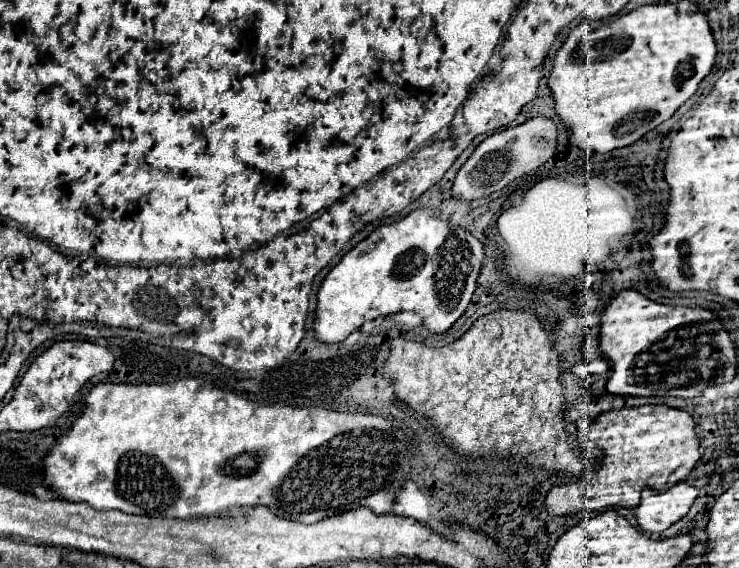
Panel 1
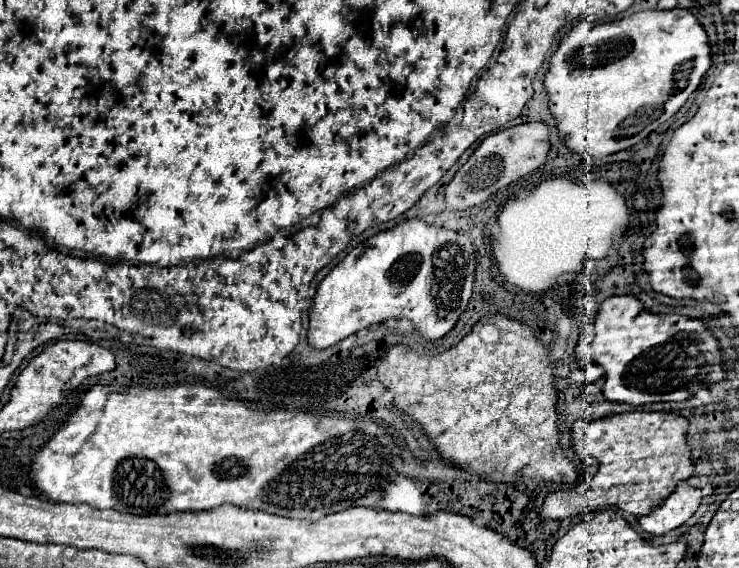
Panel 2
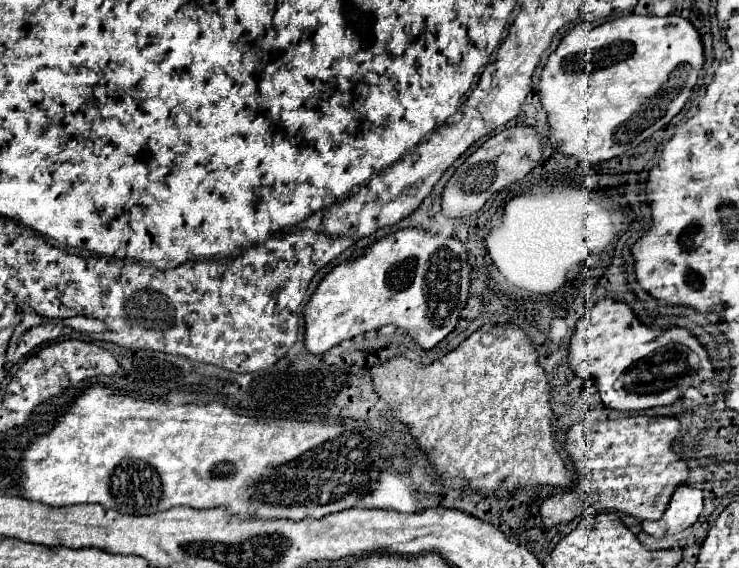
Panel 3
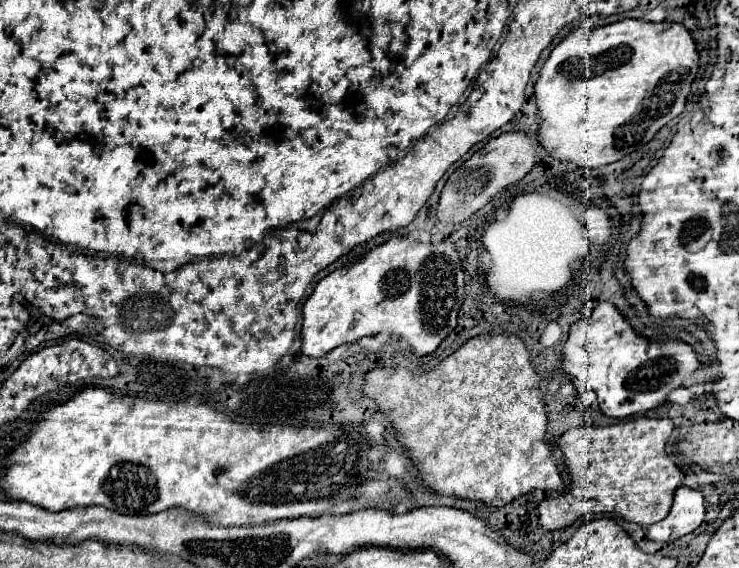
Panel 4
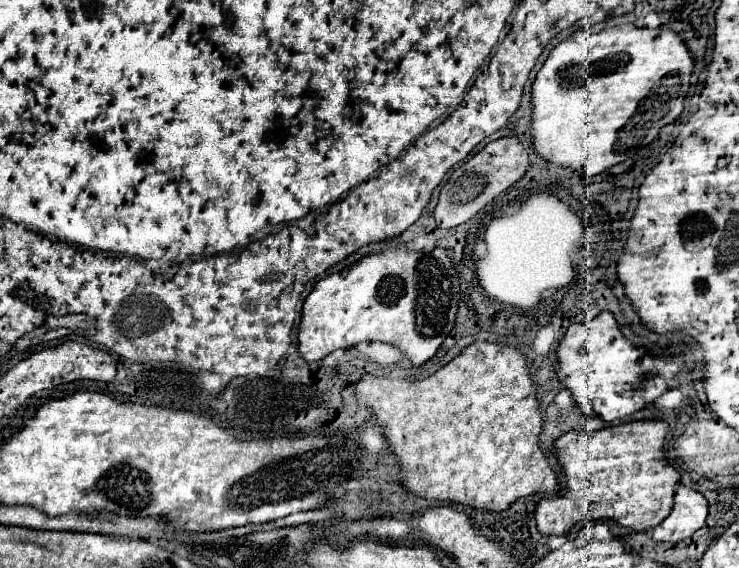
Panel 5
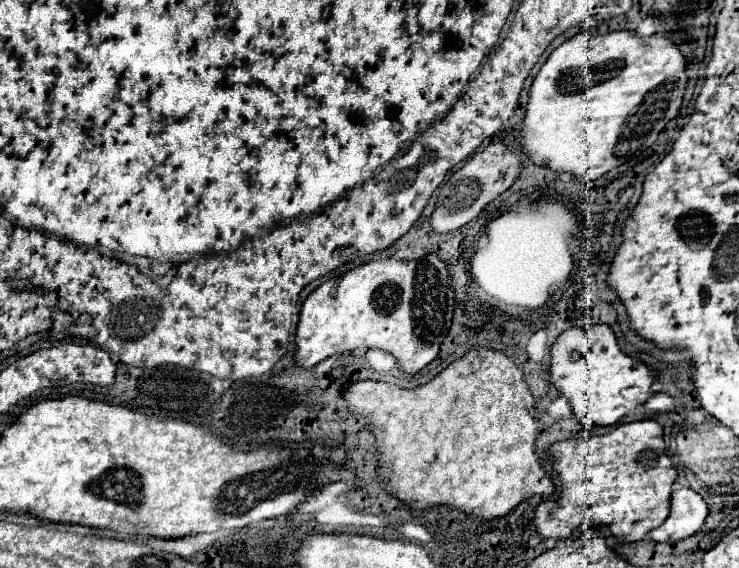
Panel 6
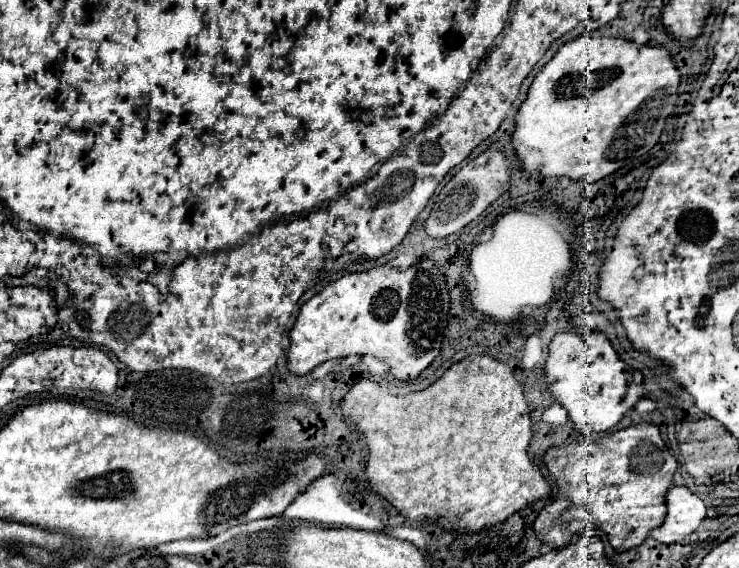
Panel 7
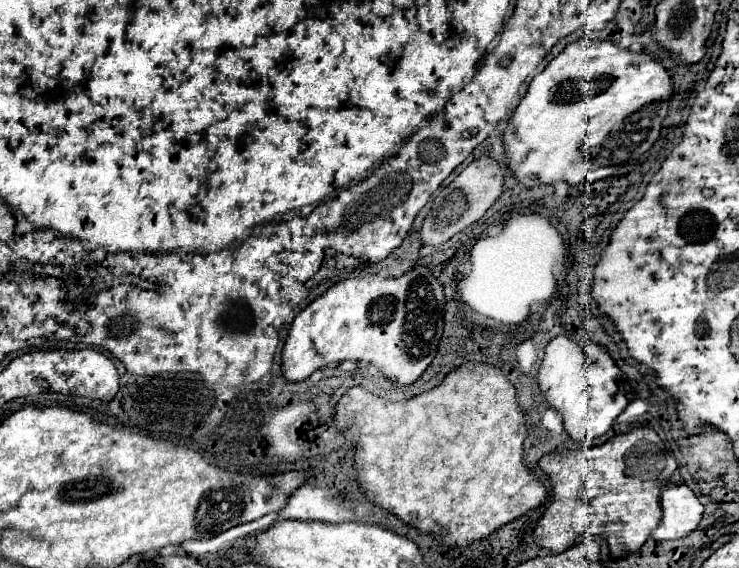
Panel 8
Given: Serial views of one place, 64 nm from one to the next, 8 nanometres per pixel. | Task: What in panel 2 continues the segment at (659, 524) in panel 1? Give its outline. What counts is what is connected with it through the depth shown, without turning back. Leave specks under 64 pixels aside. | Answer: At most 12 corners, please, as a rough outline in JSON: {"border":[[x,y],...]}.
{"border":[[676,486],[656,514],[640,518],[652,536],[686,524],[702,502],[702,490]]}

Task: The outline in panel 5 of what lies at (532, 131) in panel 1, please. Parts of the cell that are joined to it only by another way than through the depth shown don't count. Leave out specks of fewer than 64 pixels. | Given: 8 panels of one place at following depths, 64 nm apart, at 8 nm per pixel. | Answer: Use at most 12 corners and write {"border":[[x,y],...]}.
{"border":[[508,136],[454,170],[434,210],[440,228],[468,222],[530,164]]}

